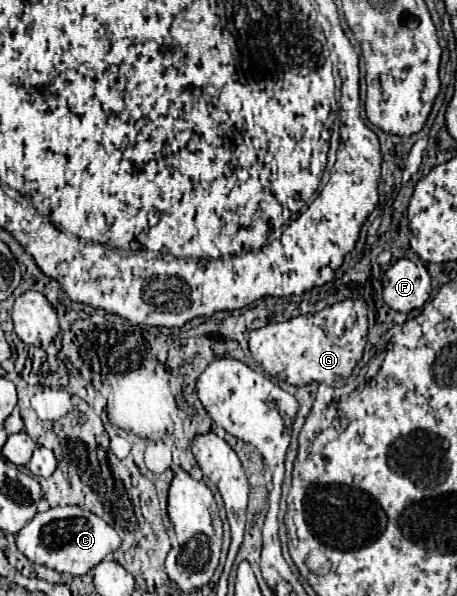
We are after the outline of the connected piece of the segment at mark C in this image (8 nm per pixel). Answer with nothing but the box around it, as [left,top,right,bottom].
[17,507,121,577]

